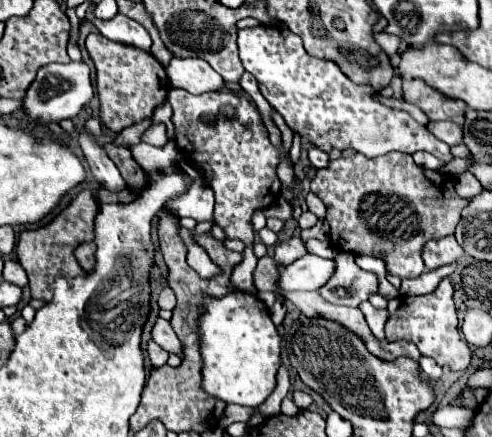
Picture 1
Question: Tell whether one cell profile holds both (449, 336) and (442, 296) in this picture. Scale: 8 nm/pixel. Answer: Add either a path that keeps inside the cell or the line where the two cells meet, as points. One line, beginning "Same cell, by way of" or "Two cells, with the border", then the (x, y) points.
Same cell, by way of (441, 317)

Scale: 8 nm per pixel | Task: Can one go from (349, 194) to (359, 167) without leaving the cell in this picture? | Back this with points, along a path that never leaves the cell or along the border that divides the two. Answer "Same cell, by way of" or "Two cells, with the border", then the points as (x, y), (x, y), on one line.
Same cell, by way of (359, 192)

